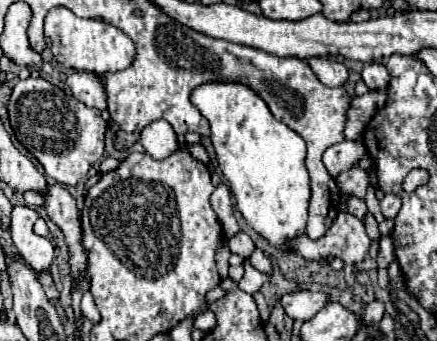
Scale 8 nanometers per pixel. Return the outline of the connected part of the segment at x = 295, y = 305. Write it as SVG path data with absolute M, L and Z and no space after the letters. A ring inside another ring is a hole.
M296 290L296 292L284 294L280 298L280 304L292 320L310 320L320 312L320 308L328 302L328 298L330 296L326 292Z

